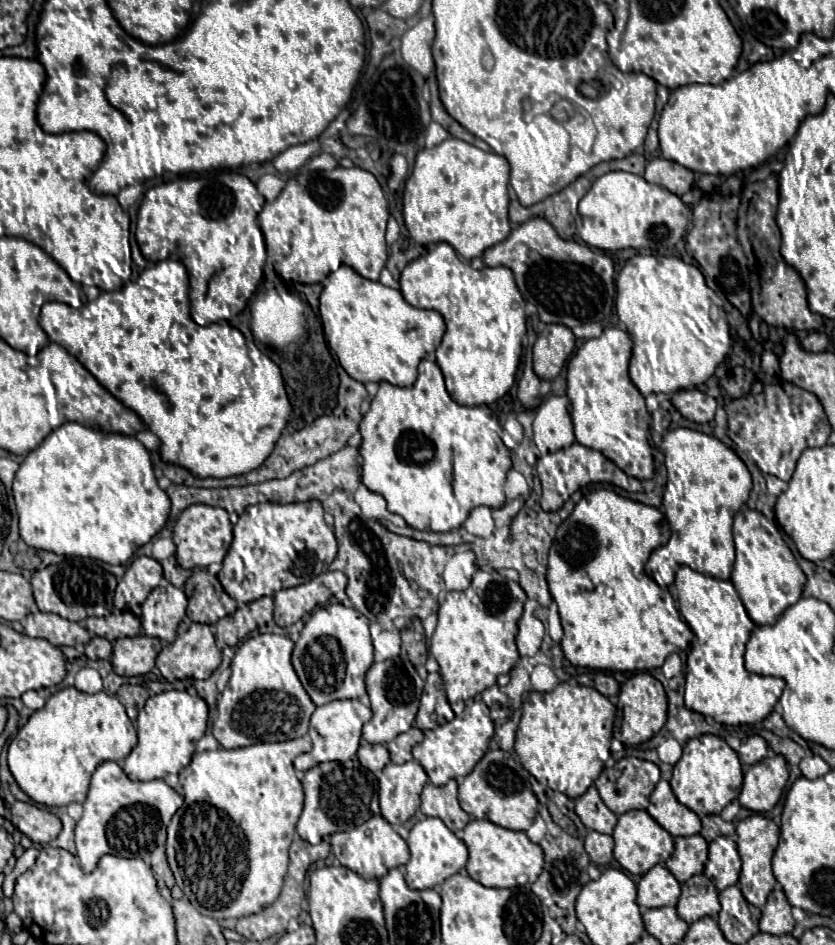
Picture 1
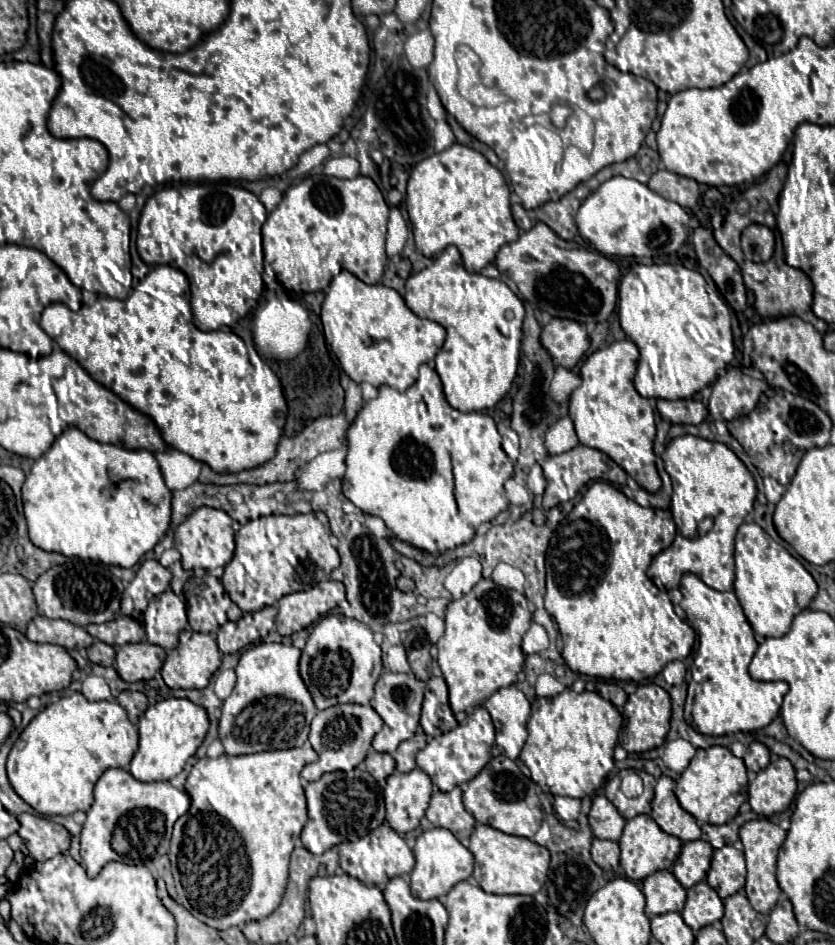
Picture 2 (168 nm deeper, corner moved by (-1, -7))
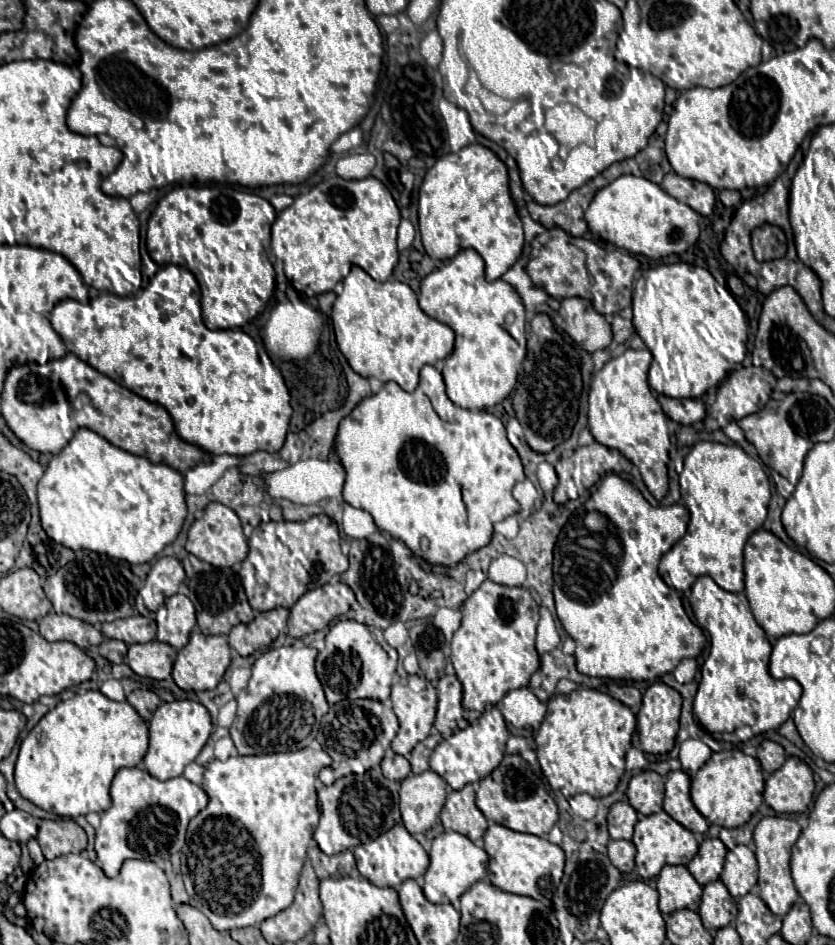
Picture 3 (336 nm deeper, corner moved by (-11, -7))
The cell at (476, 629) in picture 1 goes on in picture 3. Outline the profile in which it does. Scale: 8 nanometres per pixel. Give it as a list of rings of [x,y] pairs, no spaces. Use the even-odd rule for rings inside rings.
[[[485,580],[463,602],[461,614],[461,628],[451,640],[451,662],[463,686],[463,708],[483,713],[509,690],[529,686],[531,674],[539,668],[539,654],[535,650],[539,606],[527,588],[509,588]]]

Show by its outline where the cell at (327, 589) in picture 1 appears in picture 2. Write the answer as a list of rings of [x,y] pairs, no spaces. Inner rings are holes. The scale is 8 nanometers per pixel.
[[[319,582],[311,590],[293,592],[279,600],[277,630],[283,636],[291,636],[315,620],[331,612],[341,600],[345,600],[345,586],[341,582]]]

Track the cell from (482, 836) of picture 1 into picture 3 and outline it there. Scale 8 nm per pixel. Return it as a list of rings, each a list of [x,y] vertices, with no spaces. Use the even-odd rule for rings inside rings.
[[[491,824],[483,840],[485,840],[485,852],[489,854],[489,880],[493,886],[535,900],[553,898],[553,892],[561,882],[563,862],[565,862],[565,854],[557,844],[551,844],[549,840],[533,834],[521,834],[509,830],[501,824]]]

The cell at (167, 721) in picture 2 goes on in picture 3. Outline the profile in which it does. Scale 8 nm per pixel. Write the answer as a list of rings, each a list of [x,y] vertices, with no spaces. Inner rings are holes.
[[[195,700],[163,702],[153,712],[153,718],[149,722],[149,745],[147,754],[143,758],[145,770],[157,780],[169,780],[169,778],[181,776],[185,766],[199,756],[201,748],[211,736],[211,730],[213,730],[211,716],[203,704]]]

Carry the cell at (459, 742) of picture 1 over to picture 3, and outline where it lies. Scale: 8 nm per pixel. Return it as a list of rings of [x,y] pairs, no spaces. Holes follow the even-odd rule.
[[[491,706],[481,714],[481,718],[475,724],[469,724],[465,730],[459,730],[453,736],[449,736],[447,740],[443,740],[441,744],[437,744],[437,748],[431,752],[429,766],[453,790],[461,790],[465,784],[483,780],[501,764],[507,738],[509,738],[507,724],[505,724],[501,712],[495,706]]]

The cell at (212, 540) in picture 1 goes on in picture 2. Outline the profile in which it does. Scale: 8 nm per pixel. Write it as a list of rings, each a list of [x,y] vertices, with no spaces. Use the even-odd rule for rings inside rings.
[[[201,506],[197,508],[177,530],[175,530],[175,548],[181,552],[181,562],[185,570],[203,568],[213,570],[217,566],[225,566],[233,558],[235,542],[233,542],[233,528],[231,528],[231,516],[223,510]]]

